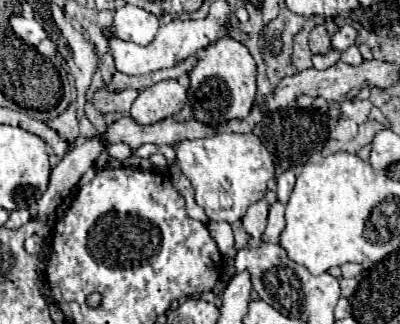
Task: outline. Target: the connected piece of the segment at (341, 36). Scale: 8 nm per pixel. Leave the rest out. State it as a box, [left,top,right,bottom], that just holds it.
[332,26,358,52]

